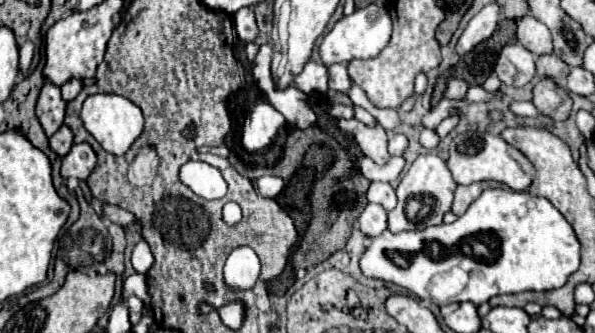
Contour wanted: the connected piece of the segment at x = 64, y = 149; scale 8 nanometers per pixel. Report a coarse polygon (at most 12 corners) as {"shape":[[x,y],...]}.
{"shape":[[63,126],[49,138],[59,156],[71,150],[73,132]]}

